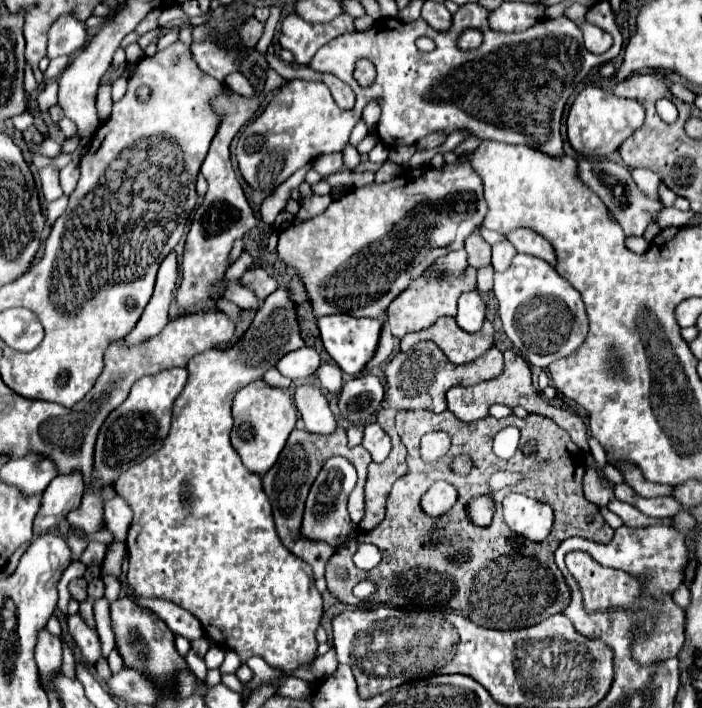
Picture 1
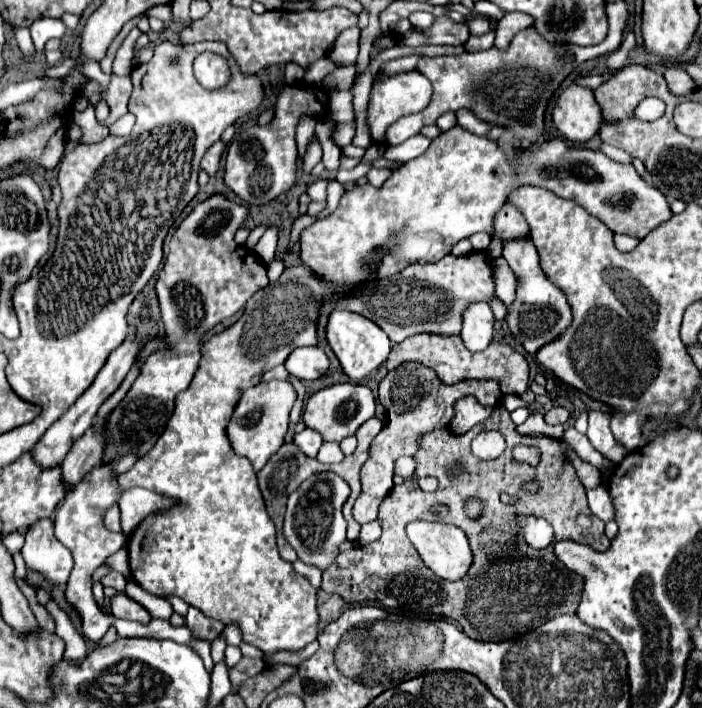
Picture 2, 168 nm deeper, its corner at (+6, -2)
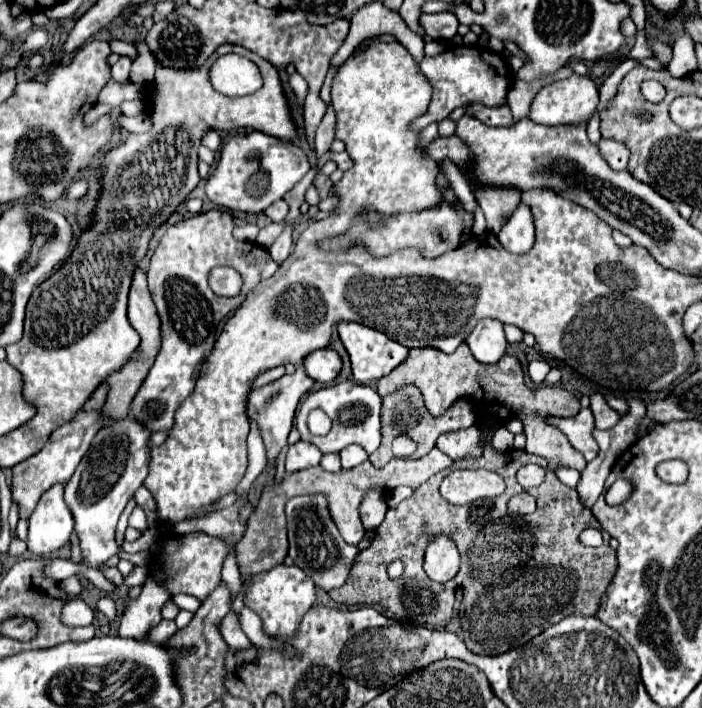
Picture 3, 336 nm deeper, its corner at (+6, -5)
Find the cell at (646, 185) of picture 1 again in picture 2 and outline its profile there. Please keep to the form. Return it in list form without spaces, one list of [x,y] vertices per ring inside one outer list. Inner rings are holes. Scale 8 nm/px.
[[[602,144],[600,150],[602,150],[608,158],[612,158],[612,160],[616,160],[616,162],[620,162],[620,164],[632,164],[632,156],[630,156],[628,152],[620,150],[620,148],[614,148],[614,146],[608,146],[608,144]]]

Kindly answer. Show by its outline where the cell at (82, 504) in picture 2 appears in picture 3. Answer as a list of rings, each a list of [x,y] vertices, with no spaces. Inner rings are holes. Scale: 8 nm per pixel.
[[[130,415],[100,429],[92,439],[90,449],[82,457],[72,479],[66,483],[64,493],[66,503],[76,521],[74,529],[78,531],[80,537],[82,565],[96,567],[100,563],[106,563],[114,555],[120,555],[136,565],[150,563],[148,551],[128,555],[118,549],[114,539],[120,513],[124,511],[128,499],[134,495],[134,491],[142,485],[142,481],[148,475],[148,461],[150,461],[150,431]]]

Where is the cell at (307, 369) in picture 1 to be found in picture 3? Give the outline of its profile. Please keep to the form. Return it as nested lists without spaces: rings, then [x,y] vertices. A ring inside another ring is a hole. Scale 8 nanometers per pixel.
[[[326,347],[308,355],[308,359],[304,359],[304,369],[312,379],[328,383],[336,379],[338,373],[342,371],[342,359],[334,349]]]

